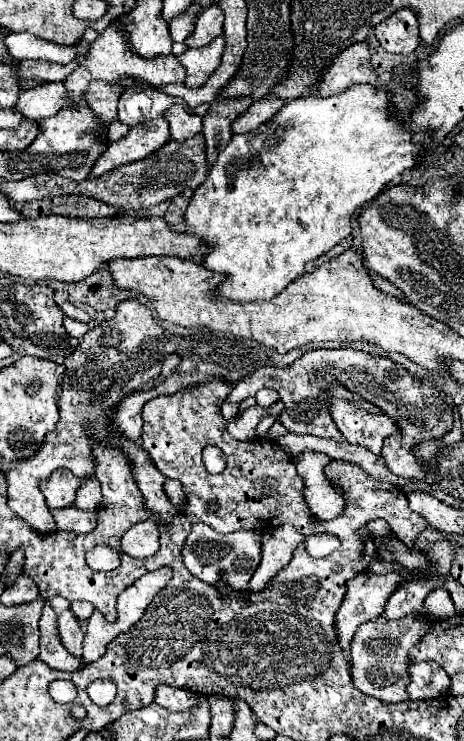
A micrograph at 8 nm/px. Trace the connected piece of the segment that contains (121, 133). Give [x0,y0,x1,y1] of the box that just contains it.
[107,120,130,143]

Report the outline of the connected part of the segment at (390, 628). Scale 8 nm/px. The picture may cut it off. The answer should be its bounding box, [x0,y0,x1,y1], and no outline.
[350,616,424,704]

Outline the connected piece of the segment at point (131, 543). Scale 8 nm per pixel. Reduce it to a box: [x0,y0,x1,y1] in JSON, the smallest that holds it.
[122,520,160,556]

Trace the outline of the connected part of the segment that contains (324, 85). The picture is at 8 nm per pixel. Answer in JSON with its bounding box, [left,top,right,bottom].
[316,42,378,96]

